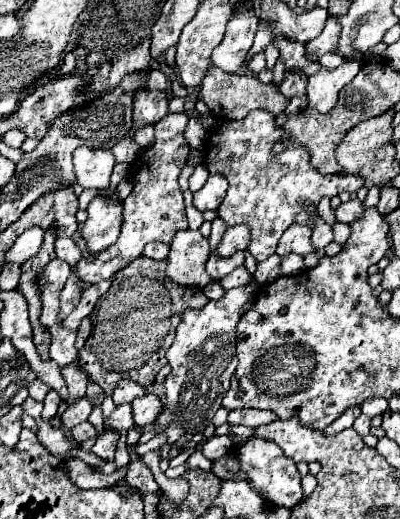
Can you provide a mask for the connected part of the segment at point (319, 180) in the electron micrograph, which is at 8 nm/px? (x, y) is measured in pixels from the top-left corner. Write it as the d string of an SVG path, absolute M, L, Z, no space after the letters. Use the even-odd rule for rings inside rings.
M252 111L242 121L224 121L218 131L210 135L206 167L210 173L220 173L228 179L226 207L218 207L218 215L226 225L248 225L250 227L250 245L248 251L256 259L264 259L276 251L278 239L292 223L310 225L310 217L304 209L304 203L318 205L320 197L334 197L342 191L354 193L364 183L358 175L322 175L308 163L308 153L294 145L282 155L272 153L272 145L280 139L286 139L284 131L274 125L274 117L268 111ZM290 195L290 203L282 197Z

